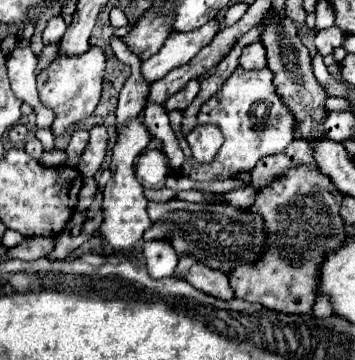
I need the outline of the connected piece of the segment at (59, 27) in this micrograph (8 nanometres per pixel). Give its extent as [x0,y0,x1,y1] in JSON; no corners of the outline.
[42,16,66,46]

